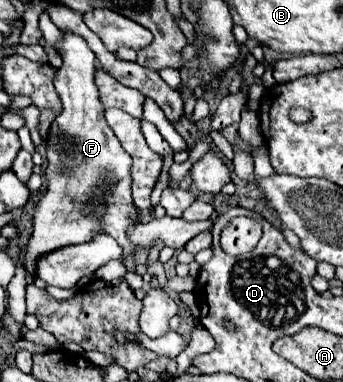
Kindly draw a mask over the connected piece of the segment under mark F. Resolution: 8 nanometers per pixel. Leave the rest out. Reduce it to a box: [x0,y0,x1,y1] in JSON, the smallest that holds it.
[25,32,143,291]

